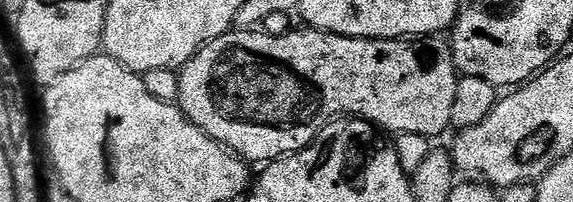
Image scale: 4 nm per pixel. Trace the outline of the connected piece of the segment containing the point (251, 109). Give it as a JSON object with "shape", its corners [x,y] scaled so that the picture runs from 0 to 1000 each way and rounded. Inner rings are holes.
{"shape":[[[531,129],[529,153],[508,153],[503,173],[471,173],[459,144],[405,144],[394,153],[386,183],[379,183],[370,213],[360,213],[337,287],[321,312],[312,376],[311,525],[328,589],[335,589],[346,629],[361,653],[372,688],[382,693],[412,767],[426,792],[447,787],[452,817],[464,812],[532,738],[557,668],[557,644],[579,589],[597,574],[600,559],[632,559],[649,609],[663,634],[677,629],[682,649],[712,649],[717,668],[766,668],[778,629],[789,624],[791,500],[798,480],[798,421],[805,386],[805,356],[794,322],[791,257],[771,188],[752,183],[743,198],[745,272],[729,233],[729,208],[716,188],[702,193],[625,193],[620,178],[590,173],[579,153],[562,153],[551,134]]]}

